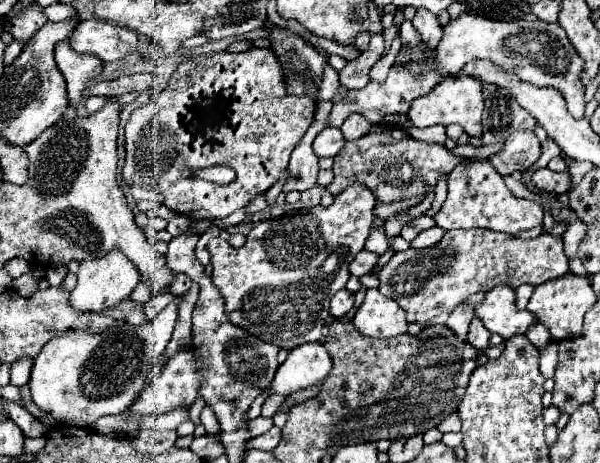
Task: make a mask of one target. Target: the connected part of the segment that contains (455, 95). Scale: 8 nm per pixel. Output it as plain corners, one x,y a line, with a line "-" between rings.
459,76
453,80
441,82
437,90
431,90
425,98
413,100
413,106
409,108
407,116
413,126
417,128
427,128
433,124
459,124
469,136
481,138
481,112
483,112
483,94
481,94
481,80
473,76

